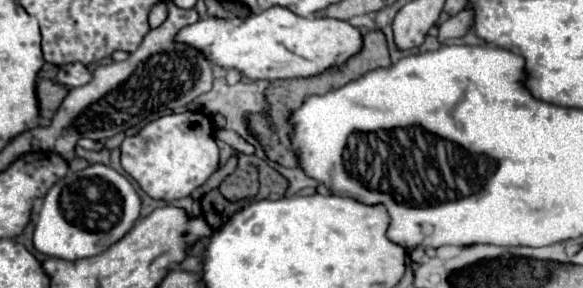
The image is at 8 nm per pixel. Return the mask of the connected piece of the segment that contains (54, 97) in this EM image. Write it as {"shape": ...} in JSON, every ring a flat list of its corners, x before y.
{"shape":[[40,78,36,84,36,94,40,102,40,116,42,116,42,126,48,126,50,120,54,118,54,112,58,112,58,104,66,98,68,88,62,88,62,84,54,84,54,80]]}

